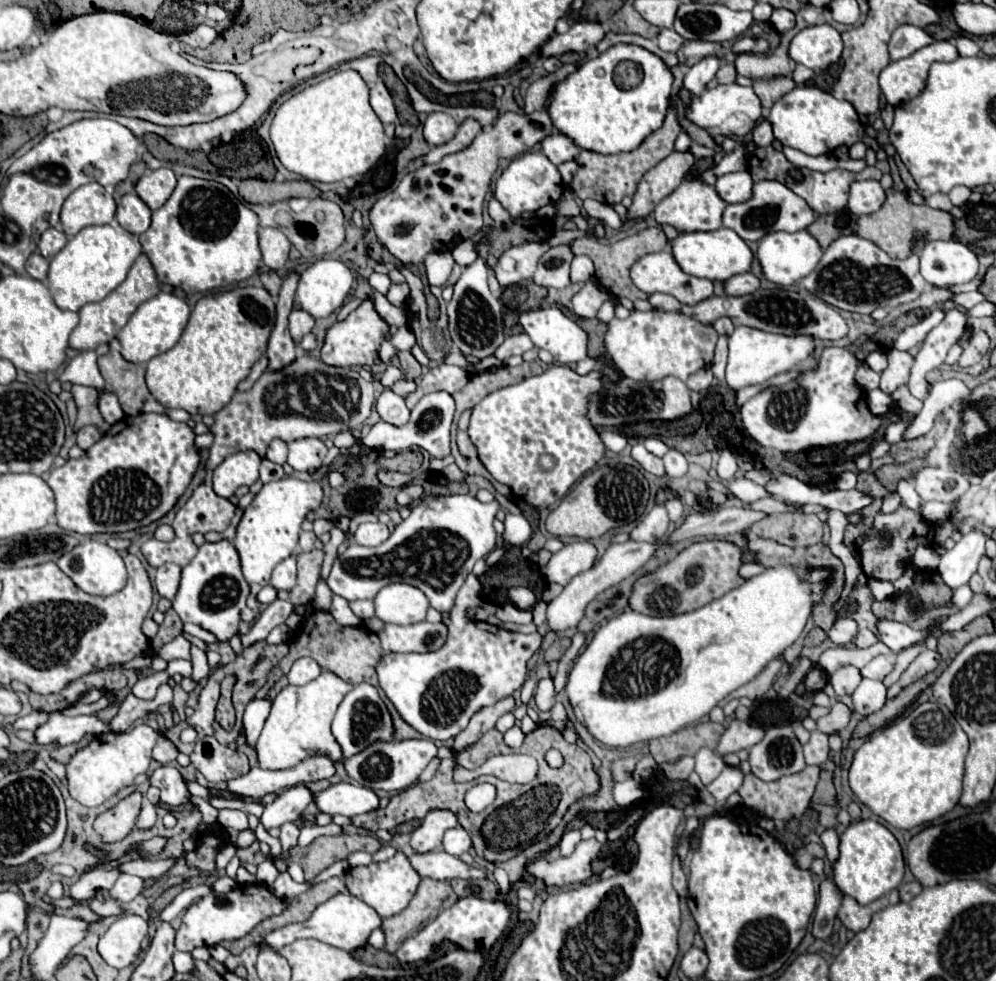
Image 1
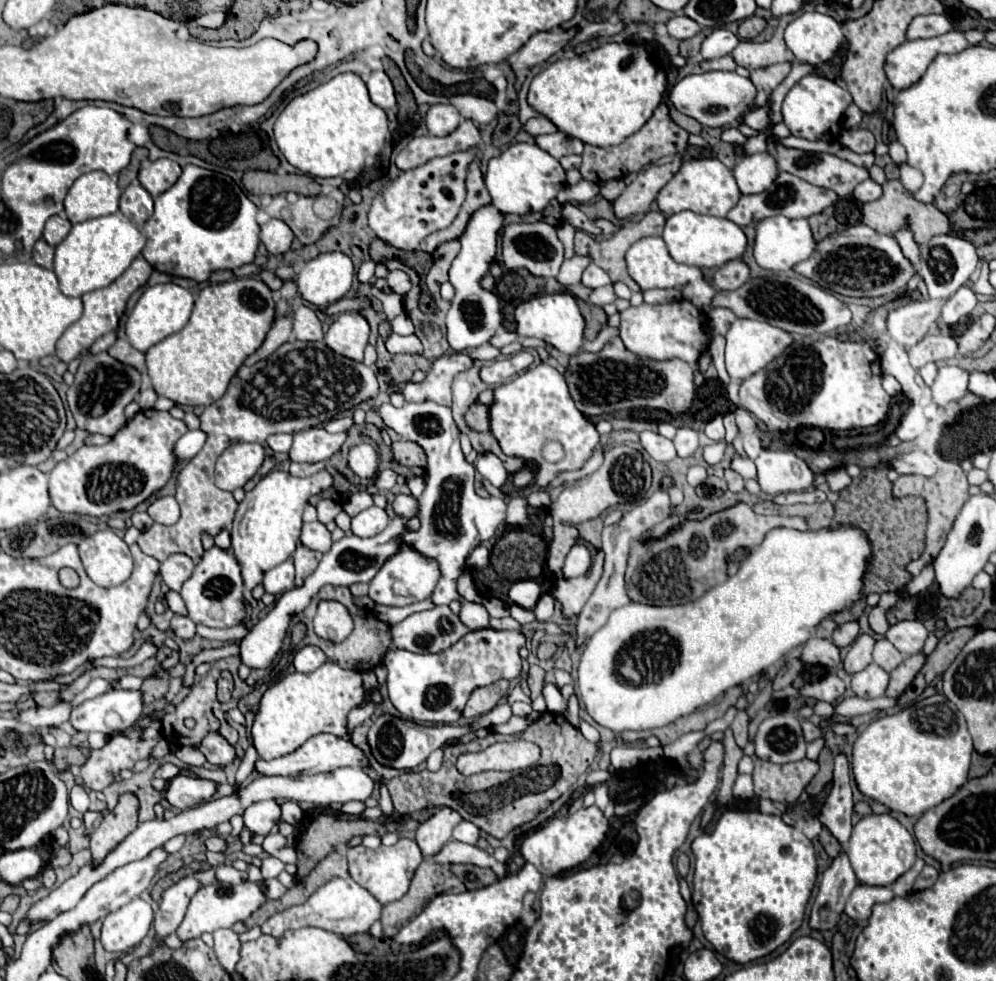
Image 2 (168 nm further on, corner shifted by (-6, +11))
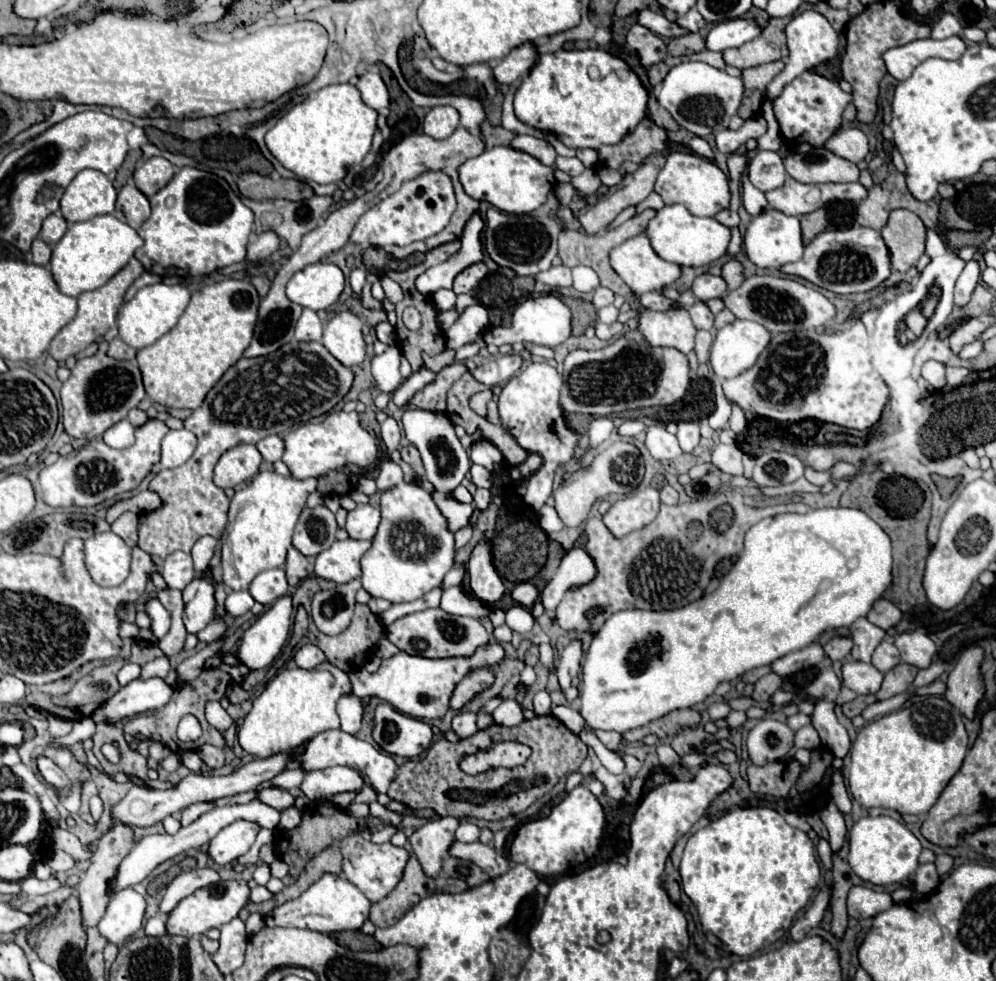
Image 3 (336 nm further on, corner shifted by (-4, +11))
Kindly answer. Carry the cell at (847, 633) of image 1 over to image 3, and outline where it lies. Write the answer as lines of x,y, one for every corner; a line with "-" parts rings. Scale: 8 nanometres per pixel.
834,636
824,646
830,660
844,660
850,654
850,648
852,648
852,638
850,636

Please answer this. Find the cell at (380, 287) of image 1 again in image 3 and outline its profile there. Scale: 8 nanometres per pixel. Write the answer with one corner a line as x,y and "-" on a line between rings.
362,266
362,268
356,268
356,270
352,270
352,274
350,274
350,286
352,286
352,290
356,292
356,294
360,294
362,292
362,286
364,286
364,282
366,282
366,268

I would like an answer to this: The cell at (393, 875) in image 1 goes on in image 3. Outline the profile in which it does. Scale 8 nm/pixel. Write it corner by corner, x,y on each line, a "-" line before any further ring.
358,834
346,836
340,842
340,848
342,848
342,856
344,856
346,878
354,886
358,886
370,902
378,902
378,900
386,898
396,888
396,884
400,882
402,872
408,864
408,858
410,858
410,852
406,848
398,848
398,846
392,846
392,844
374,844
374,842
364,840

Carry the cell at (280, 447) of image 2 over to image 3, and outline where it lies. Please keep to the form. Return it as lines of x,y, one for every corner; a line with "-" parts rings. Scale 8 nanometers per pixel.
266,436
264,440
260,440
256,444
256,448
260,450
260,454
264,456
264,460
268,462
276,462
282,458
284,454
284,440
280,436

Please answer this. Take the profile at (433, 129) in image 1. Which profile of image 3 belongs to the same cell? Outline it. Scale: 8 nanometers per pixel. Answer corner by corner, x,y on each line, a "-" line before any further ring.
436,106
426,114
424,132
436,140
448,138
460,124
460,116
452,106

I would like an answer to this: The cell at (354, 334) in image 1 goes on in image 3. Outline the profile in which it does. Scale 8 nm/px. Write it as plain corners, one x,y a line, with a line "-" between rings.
338,312
324,328
322,344
332,356
336,356
344,366
356,366
364,360
364,336
362,322
352,312

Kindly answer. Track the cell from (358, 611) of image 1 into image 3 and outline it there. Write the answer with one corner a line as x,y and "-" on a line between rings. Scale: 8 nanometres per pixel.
360,578
340,584
334,590
322,590
312,600
312,620
316,628
328,636
344,632
354,610
354,596
362,588

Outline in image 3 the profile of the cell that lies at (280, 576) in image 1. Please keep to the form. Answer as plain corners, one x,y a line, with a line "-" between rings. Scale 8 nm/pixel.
282,568
264,570
250,584
250,594
254,596
256,602
260,602
264,606
274,604
286,592
288,592
288,580
286,580
286,572

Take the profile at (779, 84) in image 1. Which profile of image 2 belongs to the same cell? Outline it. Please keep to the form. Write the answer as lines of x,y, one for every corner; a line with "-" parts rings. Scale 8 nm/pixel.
788,62
752,70
750,72
750,80
752,80
752,84
756,86
756,92
758,92
756,98
754,98
754,106
766,104
768,96
772,94
772,90
788,76
788,72
790,72
790,64

